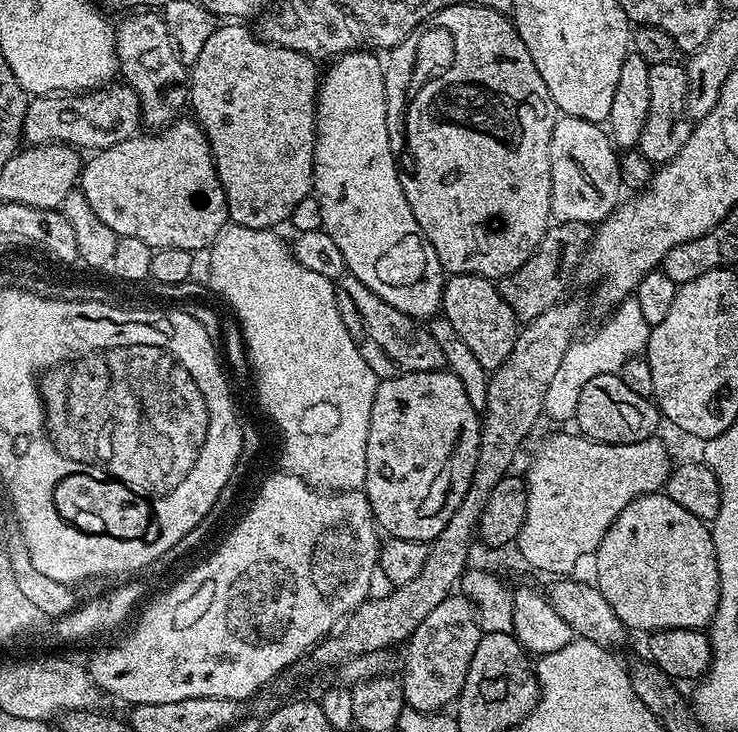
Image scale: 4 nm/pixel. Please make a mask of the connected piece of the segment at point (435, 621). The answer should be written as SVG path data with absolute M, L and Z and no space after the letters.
M463 594L446 597L422 622L418 630L406 641L408 653L404 656L404 703L425 714L436 714L460 699L460 691L470 670L470 658L478 650L482 635L477 619L476 605Z

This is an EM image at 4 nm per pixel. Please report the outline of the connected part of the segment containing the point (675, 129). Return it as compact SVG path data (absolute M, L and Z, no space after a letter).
M667 60L650 67L650 114L642 126L638 150L654 166L670 162L686 146L694 124L688 114L688 70L683 63Z

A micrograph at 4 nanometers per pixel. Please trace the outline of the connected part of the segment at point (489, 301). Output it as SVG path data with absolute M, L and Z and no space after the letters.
M478 274L449 275L444 281L444 299L442 301L442 315L450 320L466 346L482 367L495 370L510 358L510 350L514 350L518 321L514 310L502 298L497 281L487 280Z

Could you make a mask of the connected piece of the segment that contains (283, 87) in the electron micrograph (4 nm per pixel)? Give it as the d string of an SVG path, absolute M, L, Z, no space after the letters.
M224 22L210 34L206 46L198 53L198 58L190 65L190 112L200 129L206 134L210 144L214 166L218 178L222 182L222 190L226 194L228 207L228 220L233 224L241 224L247 228L275 229L291 217L294 206L302 202L312 192L312 167L314 166L314 146L316 145L316 94L318 91L318 72L316 76L317 61L302 54L298 50L286 50L277 44L268 44L261 40L255 31L252 32L240 22Z

